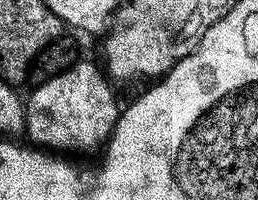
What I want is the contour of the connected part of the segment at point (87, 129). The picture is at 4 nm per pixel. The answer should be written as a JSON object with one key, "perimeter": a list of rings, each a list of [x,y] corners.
{"perimeter":[[[87,58],[69,70],[36,85],[24,103],[24,131],[34,147],[75,152],[102,147],[111,136],[121,111],[104,71]]]}

